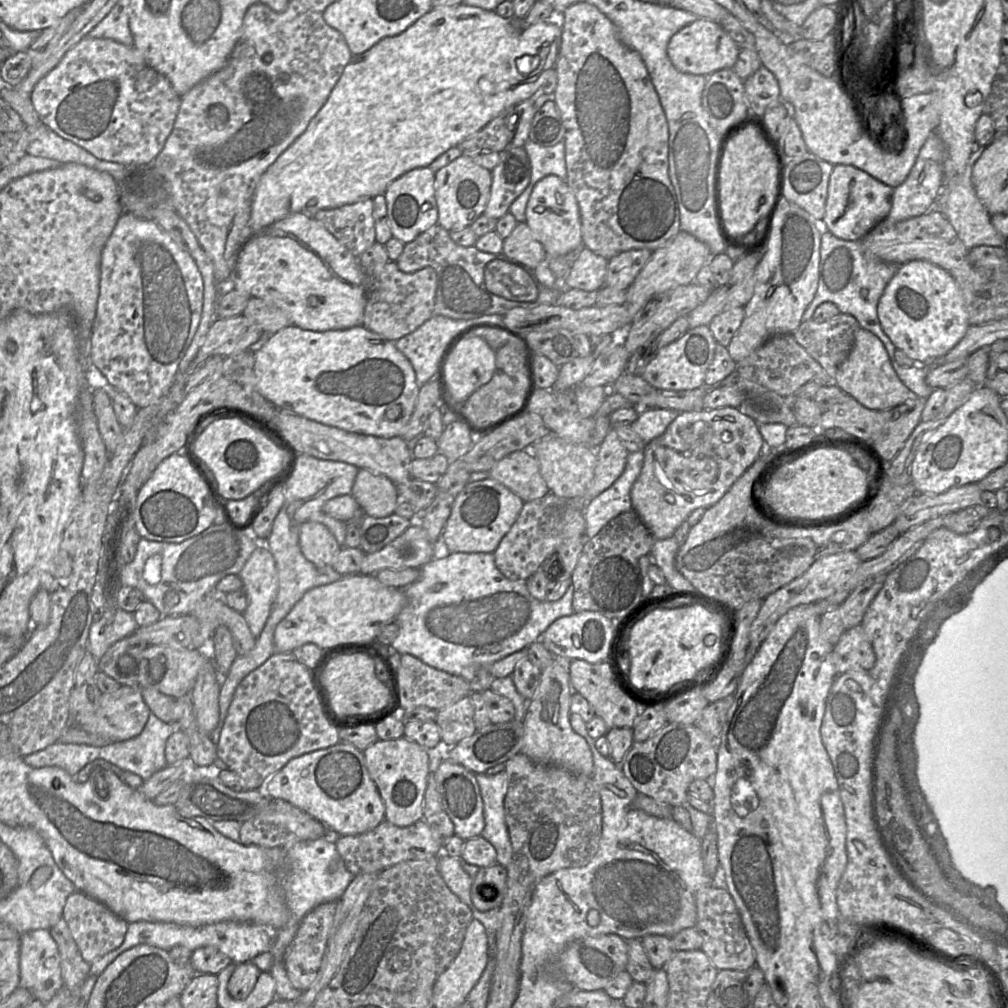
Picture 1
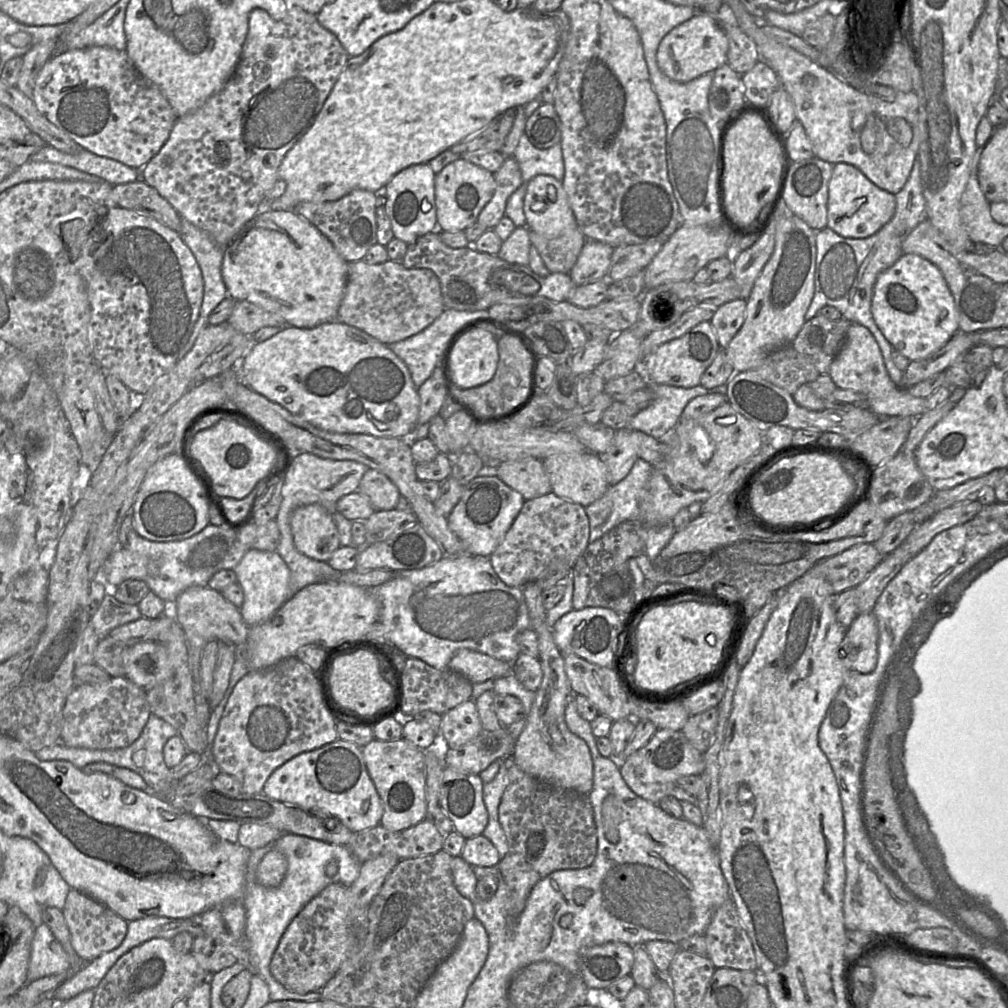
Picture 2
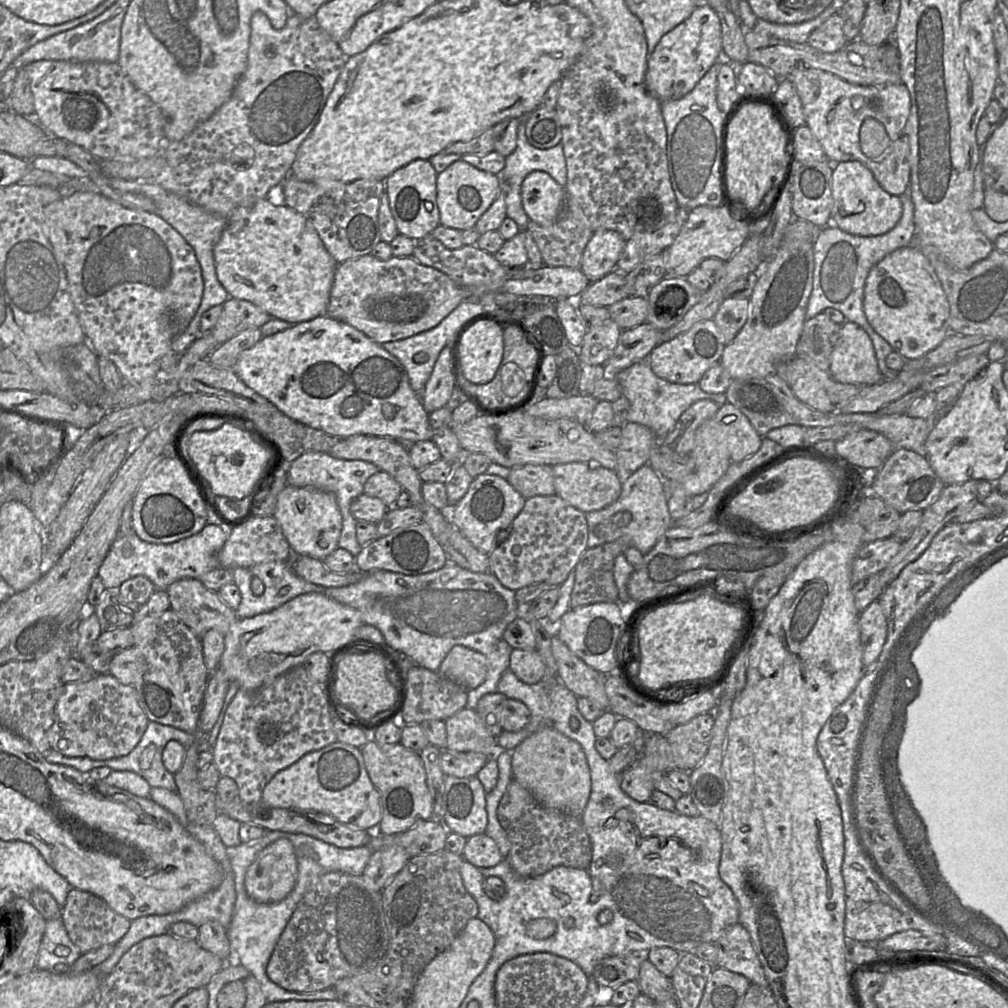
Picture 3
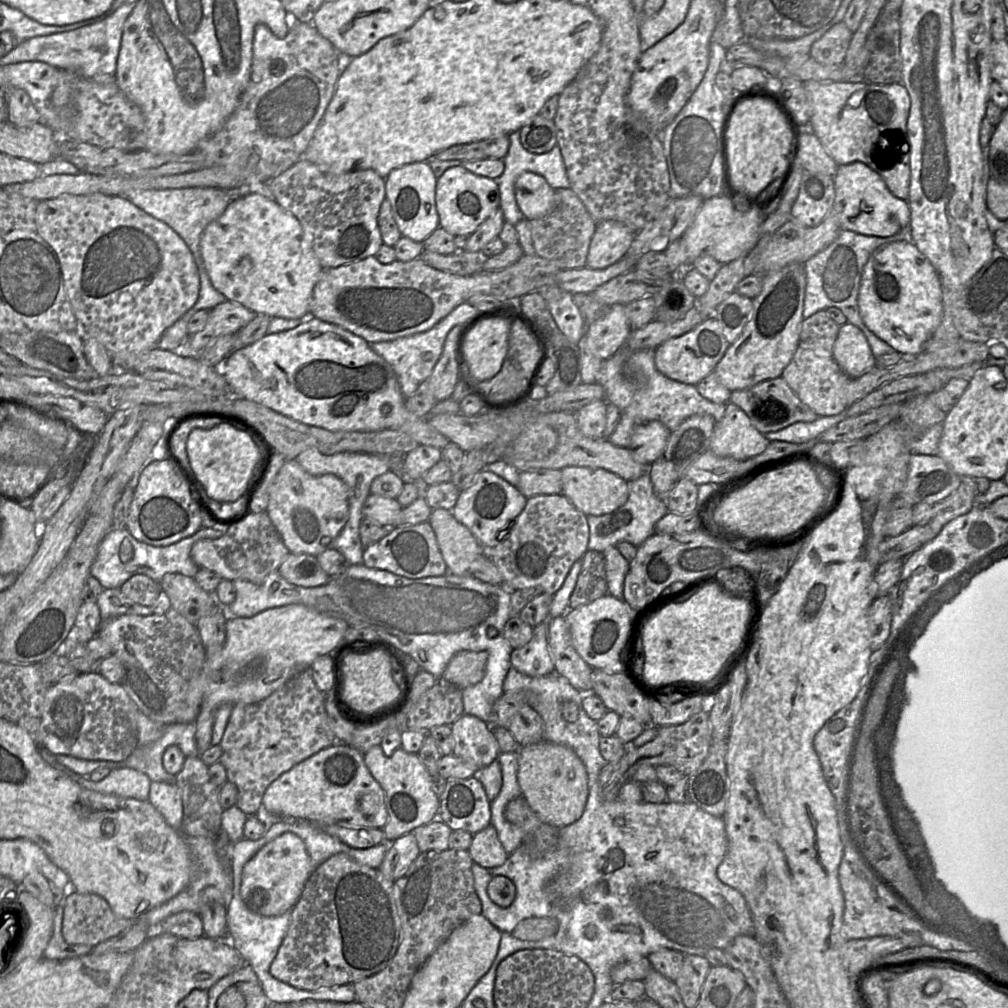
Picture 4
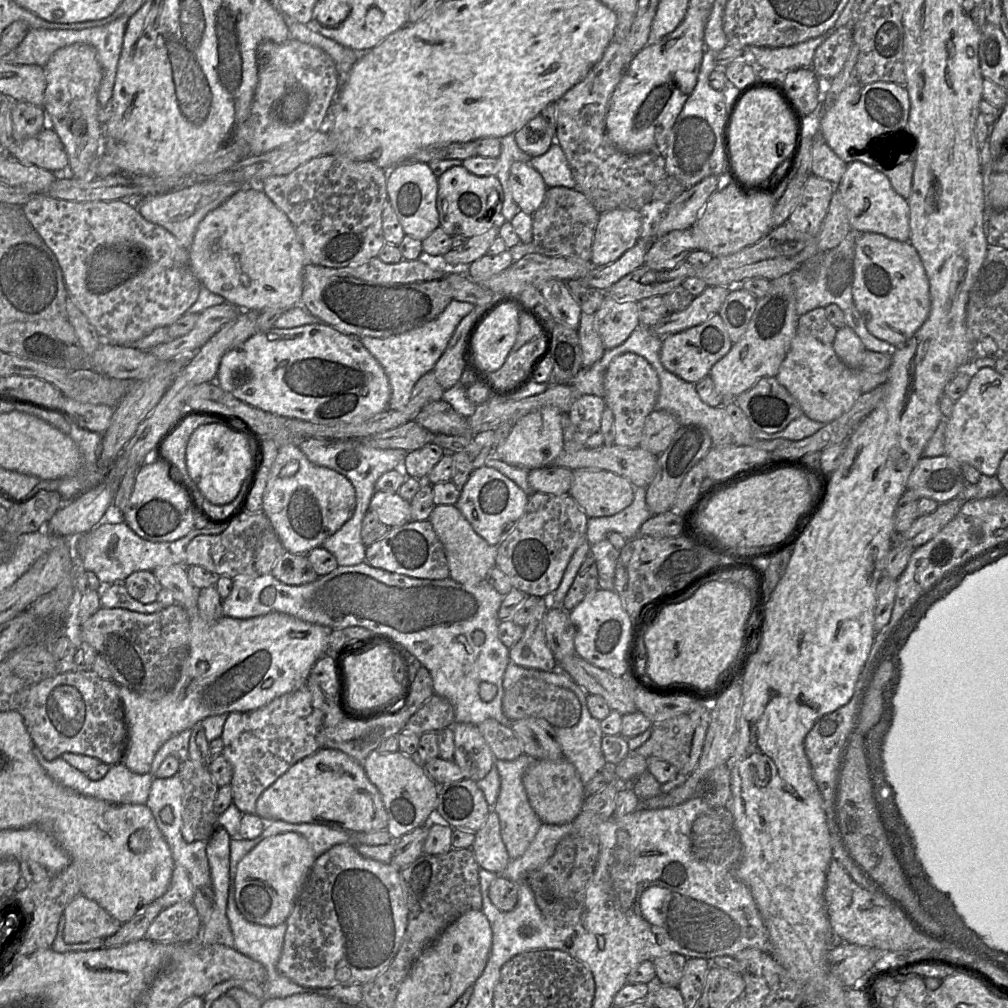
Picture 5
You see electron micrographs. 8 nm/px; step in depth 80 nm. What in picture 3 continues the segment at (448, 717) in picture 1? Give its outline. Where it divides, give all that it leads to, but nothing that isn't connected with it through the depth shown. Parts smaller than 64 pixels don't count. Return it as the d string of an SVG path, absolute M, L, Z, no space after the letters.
M464 707L445 720L447 749L459 752L479 752L494 757L502 749L485 727L477 711Z

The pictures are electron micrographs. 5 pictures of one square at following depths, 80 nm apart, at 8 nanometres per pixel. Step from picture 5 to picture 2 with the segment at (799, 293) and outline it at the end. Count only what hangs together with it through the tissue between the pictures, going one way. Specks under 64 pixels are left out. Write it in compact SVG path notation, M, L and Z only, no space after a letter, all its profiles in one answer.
M916 158L910 176L904 187L895 195L896 210L891 220L875 234L863 238L845 238L829 227L816 234L815 292L805 314L808 321L818 315L824 306L833 306L852 323L867 327L876 339L883 355L890 378L901 387L903 371L892 360L894 347L883 335L871 312L873 289L878 275L890 268L902 255L902 243L909 233L927 219L926 201L923 195L919 160Z

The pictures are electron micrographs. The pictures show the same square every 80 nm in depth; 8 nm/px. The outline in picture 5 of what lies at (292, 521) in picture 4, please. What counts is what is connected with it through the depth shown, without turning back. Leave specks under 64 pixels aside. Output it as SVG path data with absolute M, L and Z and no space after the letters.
M295 444L279 447L263 493L262 512L286 551L307 555L338 531L351 518L355 507L355 488L345 476L333 469L313 464Z

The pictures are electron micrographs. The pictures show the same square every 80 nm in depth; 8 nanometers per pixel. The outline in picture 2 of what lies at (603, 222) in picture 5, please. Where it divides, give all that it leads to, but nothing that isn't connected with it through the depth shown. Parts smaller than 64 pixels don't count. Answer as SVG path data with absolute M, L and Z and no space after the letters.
M586 239L569 275L575 286L607 278L614 248L606 243Z

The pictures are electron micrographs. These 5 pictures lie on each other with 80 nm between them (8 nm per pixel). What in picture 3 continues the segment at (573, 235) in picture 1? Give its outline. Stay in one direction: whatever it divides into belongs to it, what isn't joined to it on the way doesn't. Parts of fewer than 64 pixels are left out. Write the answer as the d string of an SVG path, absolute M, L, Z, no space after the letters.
M544 171L530 172L521 184L522 207L529 220L542 226L556 220L565 196L564 188Z

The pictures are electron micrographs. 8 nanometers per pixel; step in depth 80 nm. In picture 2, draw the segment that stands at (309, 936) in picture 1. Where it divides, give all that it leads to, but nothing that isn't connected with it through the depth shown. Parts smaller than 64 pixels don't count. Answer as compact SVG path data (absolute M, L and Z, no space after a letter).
M330 884L307 903L289 924L272 957L270 972L289 991L299 994L318 992L334 977L343 962L362 948L367 934L367 908L358 908L354 904L350 886Z

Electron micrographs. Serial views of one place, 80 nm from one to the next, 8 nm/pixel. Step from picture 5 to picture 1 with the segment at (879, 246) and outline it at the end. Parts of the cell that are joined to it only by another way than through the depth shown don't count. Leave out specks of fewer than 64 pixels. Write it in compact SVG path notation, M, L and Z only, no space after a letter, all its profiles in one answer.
M912 260L899 266L898 271L887 284L878 302L877 314L882 329L891 339L896 348L903 350L915 362L933 362L937 358L944 356L960 342L960 340L965 336L968 328L970 327L965 300L957 282L945 269L926 260Z

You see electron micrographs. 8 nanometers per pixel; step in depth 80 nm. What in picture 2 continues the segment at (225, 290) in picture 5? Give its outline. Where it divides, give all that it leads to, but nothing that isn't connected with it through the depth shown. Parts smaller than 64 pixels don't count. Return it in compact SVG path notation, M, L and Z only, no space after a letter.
M261 209L237 234L237 236L223 249L221 265L223 281L226 285L228 296L235 301L247 300L257 304L263 309L280 316L287 326L299 328L313 328L320 324L337 320L338 309L344 296L348 278L348 262L336 251L331 241L323 235L308 219L295 210L269 210Z

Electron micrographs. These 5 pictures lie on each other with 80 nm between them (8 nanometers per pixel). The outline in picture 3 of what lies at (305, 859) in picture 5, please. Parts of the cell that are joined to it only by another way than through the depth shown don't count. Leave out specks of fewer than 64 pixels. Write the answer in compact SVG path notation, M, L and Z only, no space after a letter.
M279 838L259 852L248 867L245 890L257 902L279 902L293 890L297 876L293 844L287 838Z

